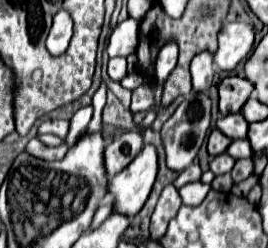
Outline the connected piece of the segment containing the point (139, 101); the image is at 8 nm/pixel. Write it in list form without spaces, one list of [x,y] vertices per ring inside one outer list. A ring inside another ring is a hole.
[[[140,85],[132,91],[132,105],[130,105],[130,111],[132,113],[138,113],[138,111],[148,111],[152,109],[156,103],[154,99],[154,91],[150,85]]]

